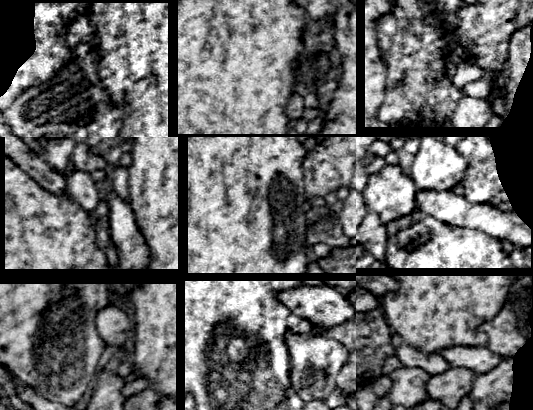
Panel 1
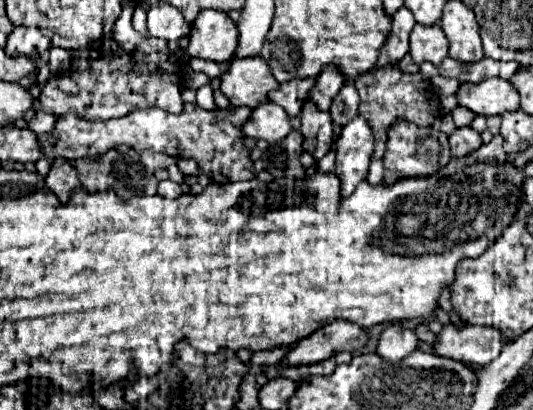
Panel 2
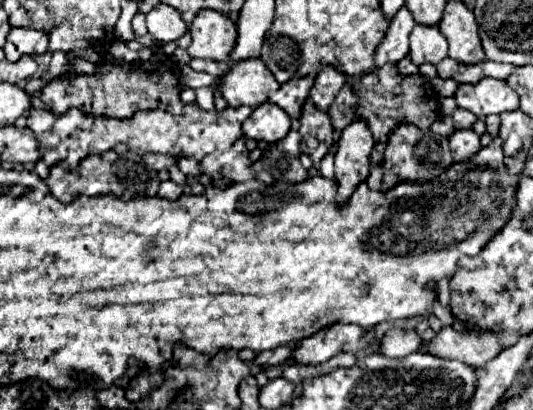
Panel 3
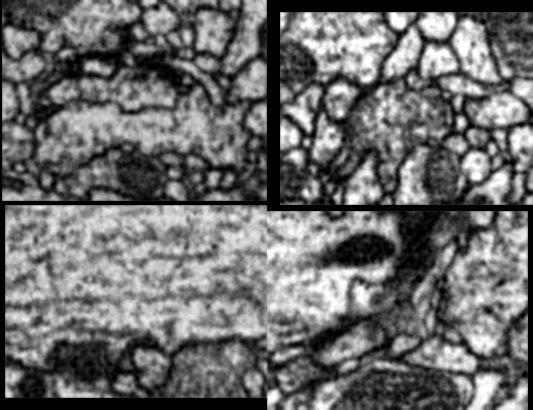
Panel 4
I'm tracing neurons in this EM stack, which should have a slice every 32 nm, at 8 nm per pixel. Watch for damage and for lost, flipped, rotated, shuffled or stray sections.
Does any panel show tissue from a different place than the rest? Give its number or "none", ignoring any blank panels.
none

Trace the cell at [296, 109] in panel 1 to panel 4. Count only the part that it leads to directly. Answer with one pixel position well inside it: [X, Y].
[176, 191]

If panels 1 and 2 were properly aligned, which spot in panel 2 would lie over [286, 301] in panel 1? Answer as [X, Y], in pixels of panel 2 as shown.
[354, 182]

